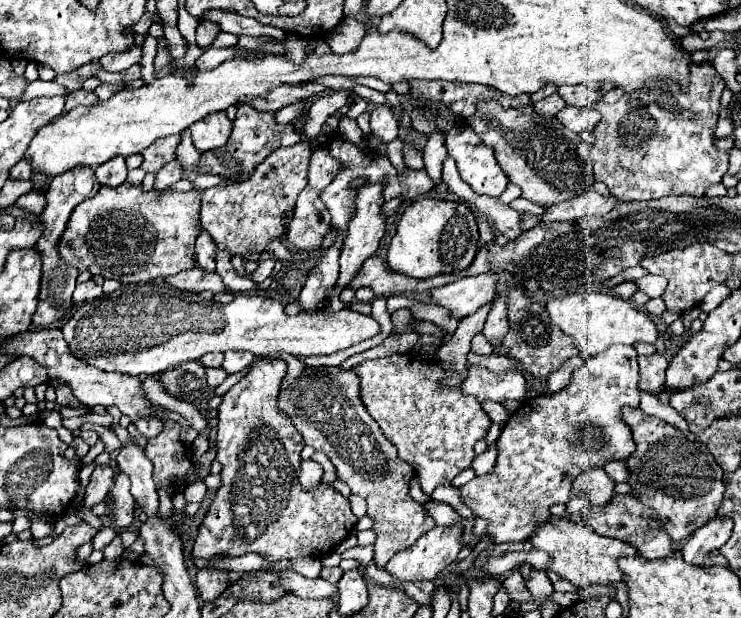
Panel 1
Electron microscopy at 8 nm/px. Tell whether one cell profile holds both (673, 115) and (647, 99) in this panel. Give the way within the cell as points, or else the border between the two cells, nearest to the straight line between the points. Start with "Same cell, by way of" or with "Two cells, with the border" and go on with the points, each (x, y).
Same cell, by way of (663, 102)

